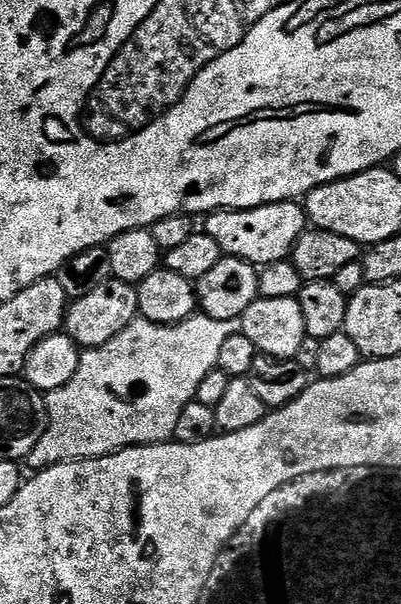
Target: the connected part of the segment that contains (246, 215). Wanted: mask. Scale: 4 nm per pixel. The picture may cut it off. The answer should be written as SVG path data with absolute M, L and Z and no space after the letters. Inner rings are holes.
M300 201L276 202L250 210L214 210L204 219L203 232L219 244L222 255L238 258L258 268L267 264L286 261L293 253L293 246L300 240L307 229L307 215L304 205Z

